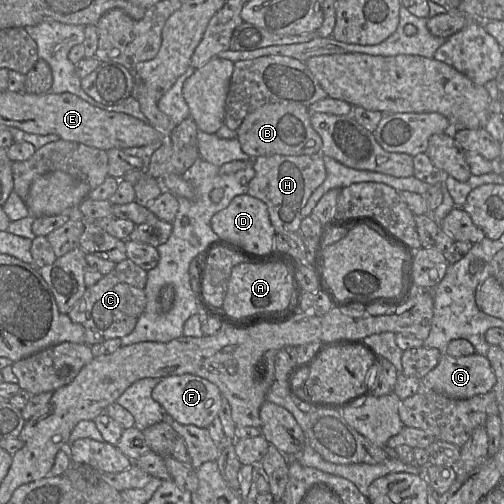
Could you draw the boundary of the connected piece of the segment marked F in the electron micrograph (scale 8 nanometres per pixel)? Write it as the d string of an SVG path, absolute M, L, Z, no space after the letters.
M192 374L162 378L152 390L153 400L158 402L175 421L182 425L207 428L217 417L222 404L219 388L212 382Z

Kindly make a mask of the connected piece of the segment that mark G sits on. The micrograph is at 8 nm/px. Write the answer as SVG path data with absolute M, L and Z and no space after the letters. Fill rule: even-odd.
M477 353L463 357L442 354L438 364L421 381L437 393L465 400L490 392L496 376L486 356Z

